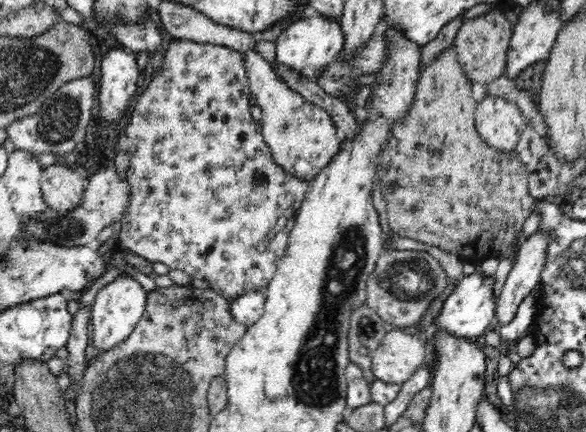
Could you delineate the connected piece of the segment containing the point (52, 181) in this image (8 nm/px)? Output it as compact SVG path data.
M55 162L42 169L42 197L50 208L68 212L80 204L87 182L77 171Z

